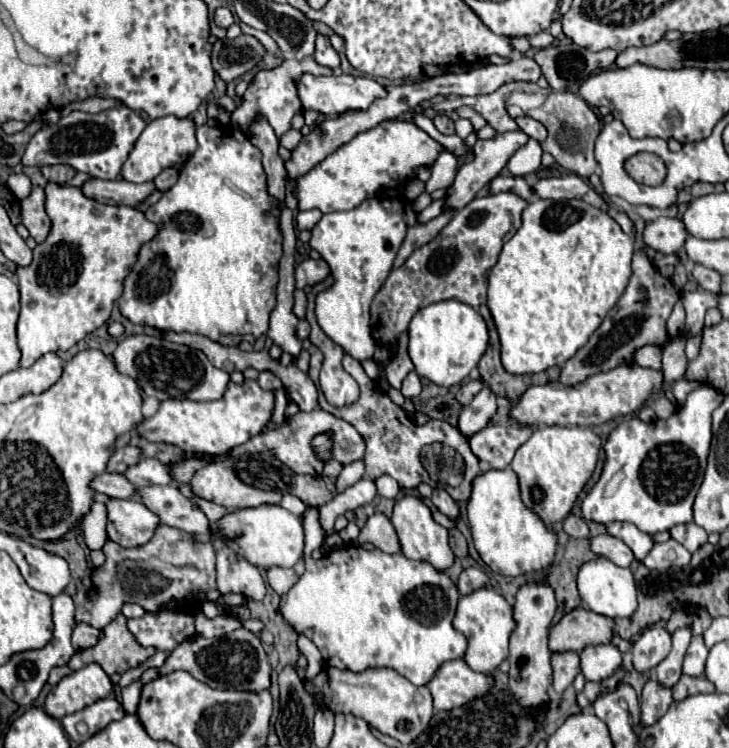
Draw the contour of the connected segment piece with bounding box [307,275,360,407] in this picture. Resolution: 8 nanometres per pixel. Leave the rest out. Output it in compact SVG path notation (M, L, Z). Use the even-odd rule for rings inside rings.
M329 275L327 279L323 279L321 283L317 283L309 289L309 293L307 293L307 297L309 297L307 321L311 325L311 335L309 335L311 343L317 345L325 355L325 361L323 361L323 367L319 374L319 388L323 391L325 399L329 401L329 405L343 407L343 405L353 405L359 399L360 388L345 373L345 369L341 365L345 351L323 333L323 329L319 327L319 323L315 319L315 297L317 297L317 293L325 291L331 285L333 285L333 277ZM345 375L347 375L347 379L343 379Z

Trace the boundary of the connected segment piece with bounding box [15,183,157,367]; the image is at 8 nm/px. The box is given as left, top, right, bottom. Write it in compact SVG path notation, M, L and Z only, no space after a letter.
M47 183L45 209L51 219L49 237L33 249L29 267L17 267L21 315L17 339L21 365L33 365L45 353L67 351L85 335L105 325L113 303L123 293L123 279L137 259L139 247L153 239L157 227L133 207L111 207L87 199L79 187Z

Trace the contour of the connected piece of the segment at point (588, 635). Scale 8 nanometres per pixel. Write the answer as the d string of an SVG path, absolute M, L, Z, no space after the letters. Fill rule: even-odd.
M575 609L567 613L549 631L549 651L577 651L581 653L587 645L601 645L611 641L613 619L597 615L587 609Z

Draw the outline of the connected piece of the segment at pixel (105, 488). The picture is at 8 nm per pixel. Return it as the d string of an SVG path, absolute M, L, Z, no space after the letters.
M103 473L95 477L91 487L97 493L105 493L107 497L117 497L117 499L135 499L135 489L137 489L135 485L131 485L131 481L127 481L127 477L115 473Z

